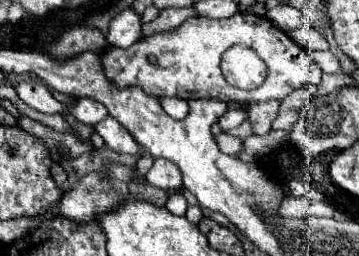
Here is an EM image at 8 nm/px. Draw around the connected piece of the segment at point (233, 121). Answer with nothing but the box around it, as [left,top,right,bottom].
[219,110,245,130]

